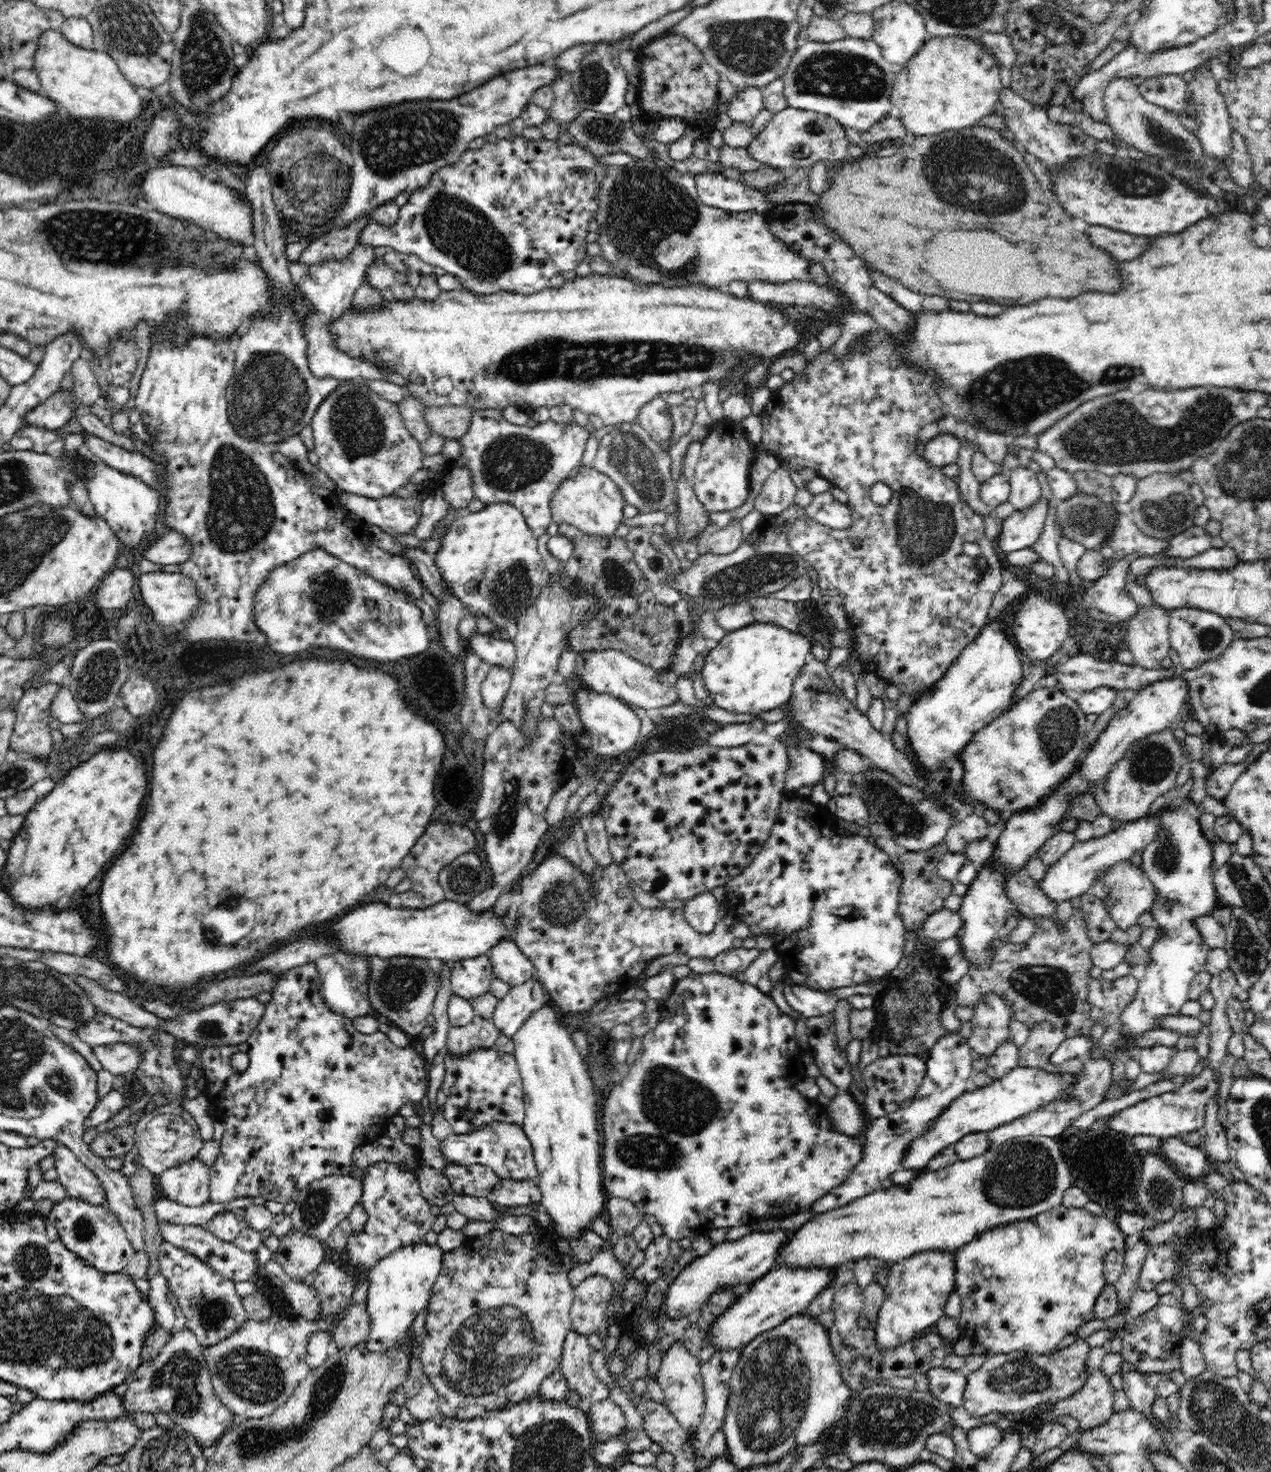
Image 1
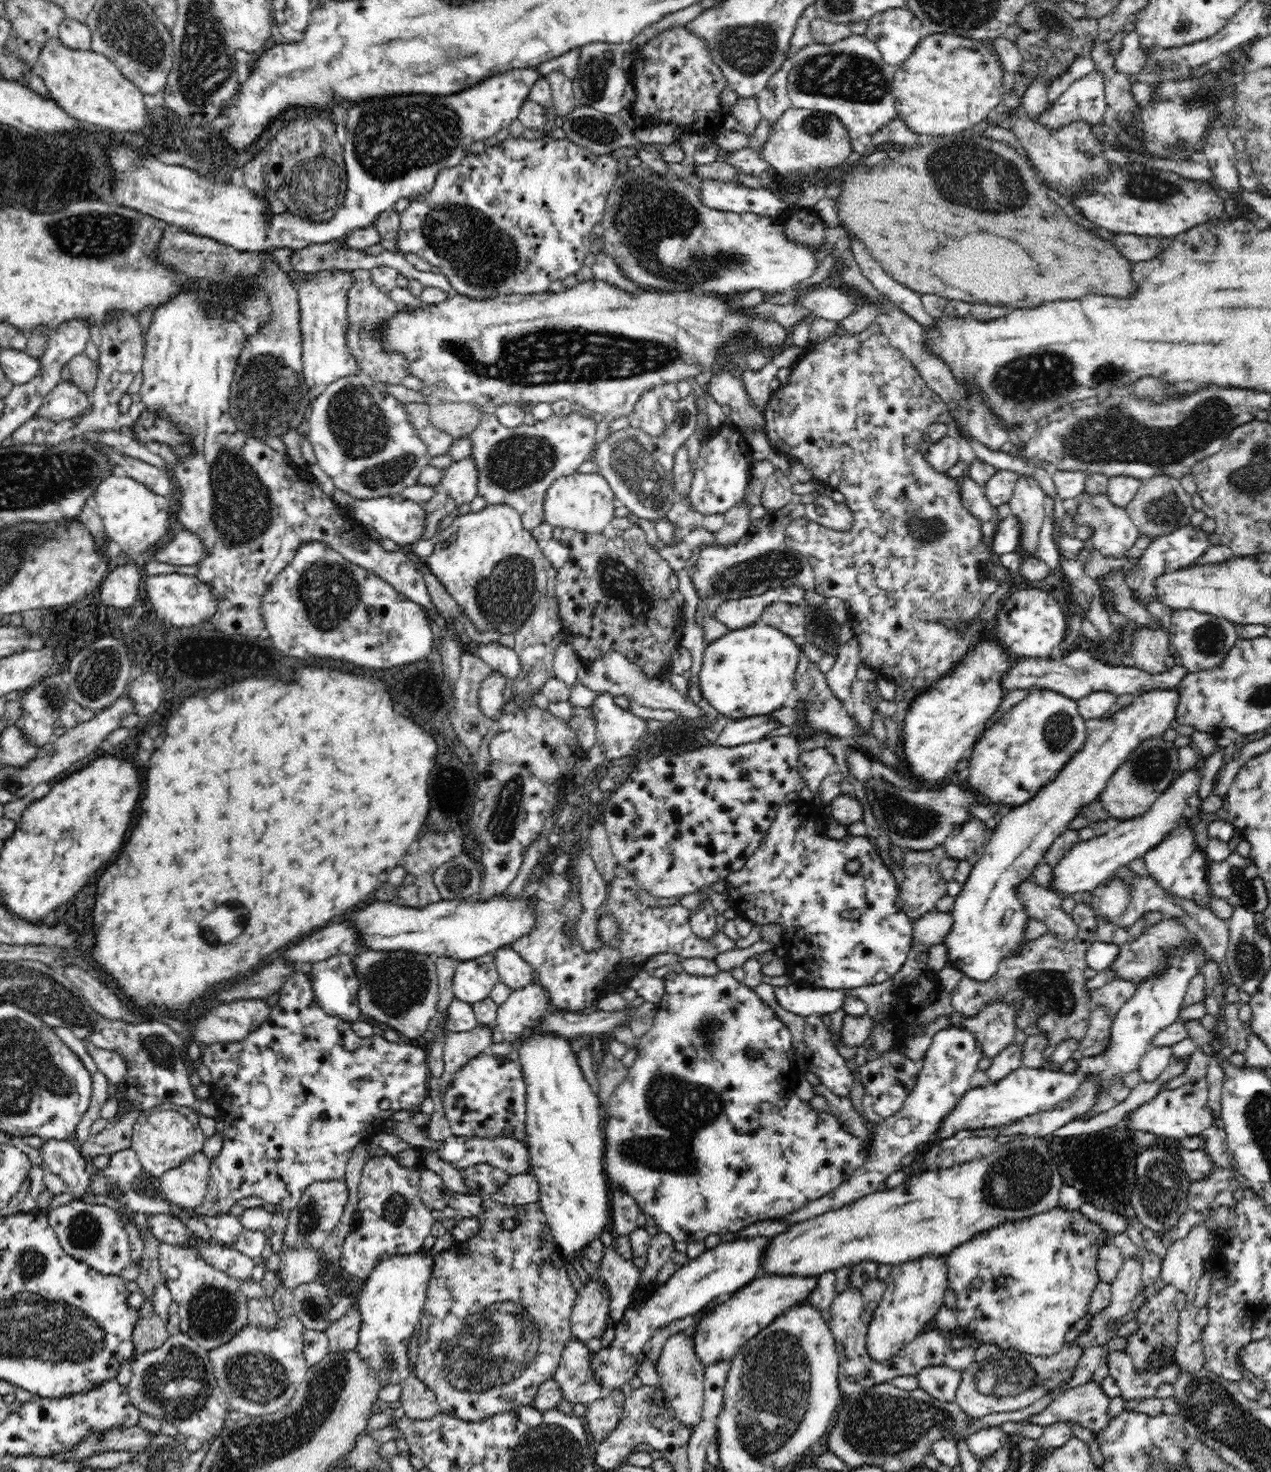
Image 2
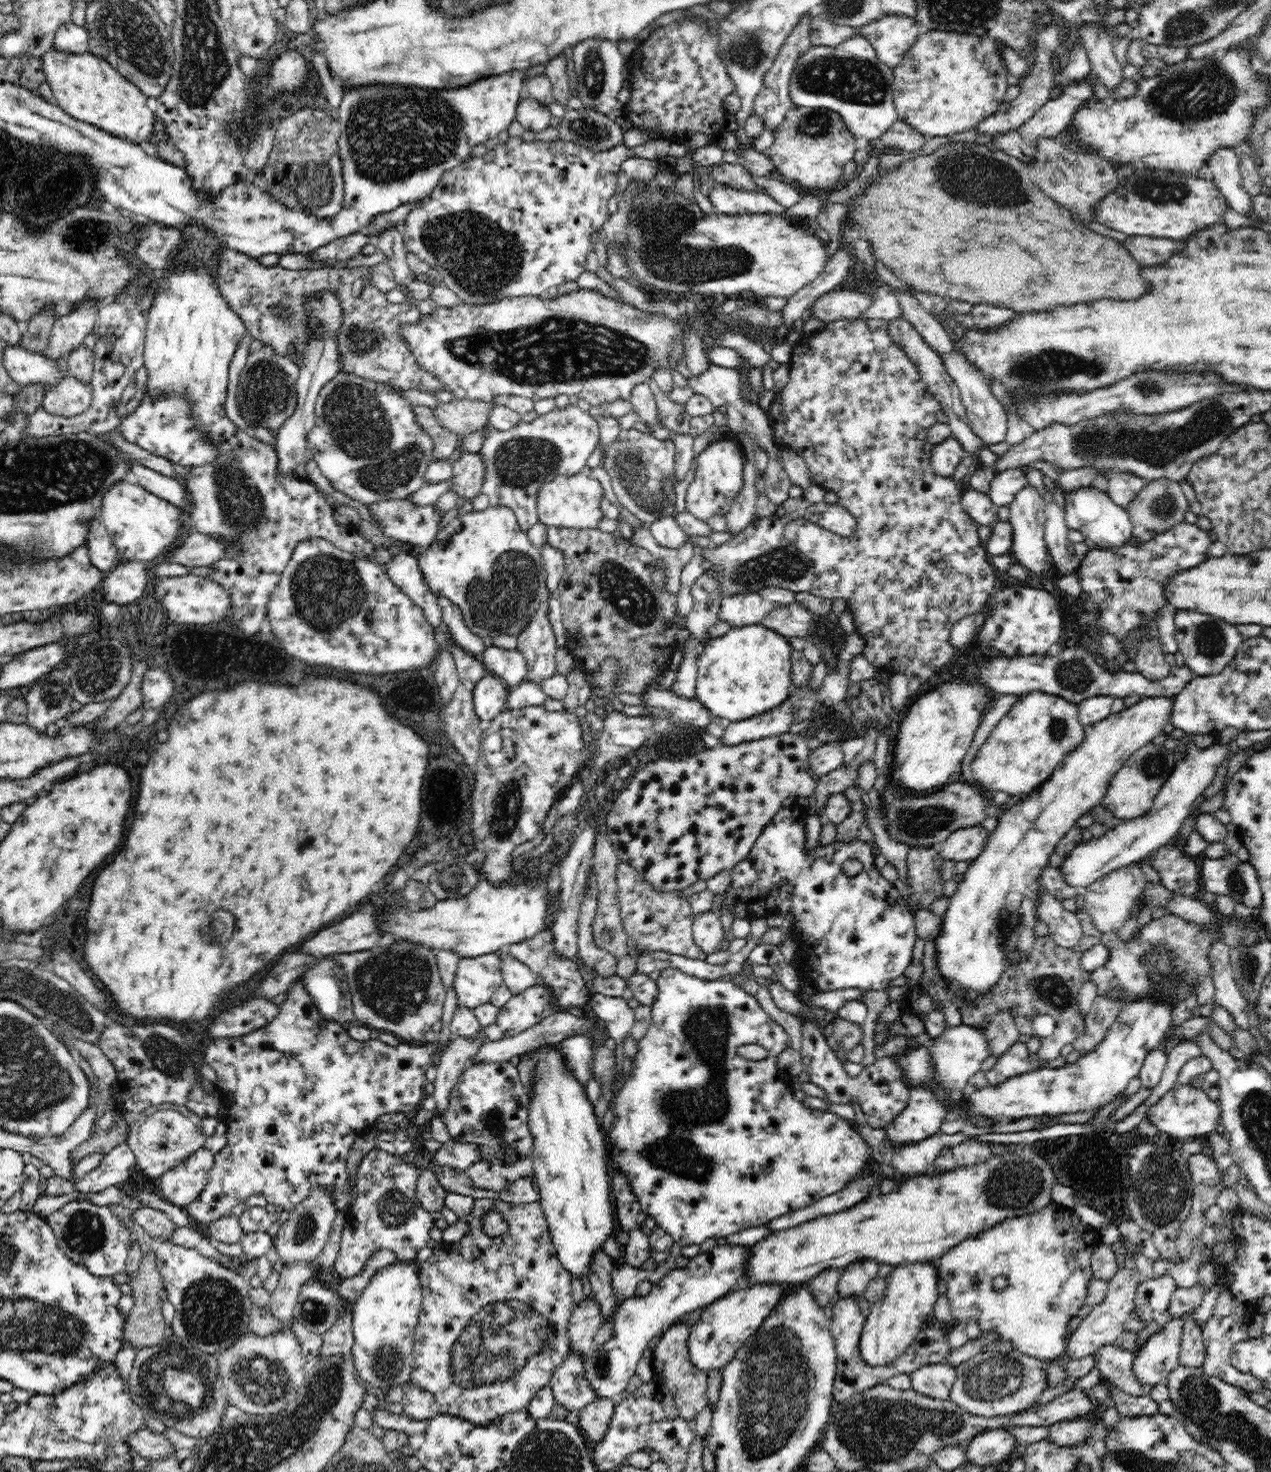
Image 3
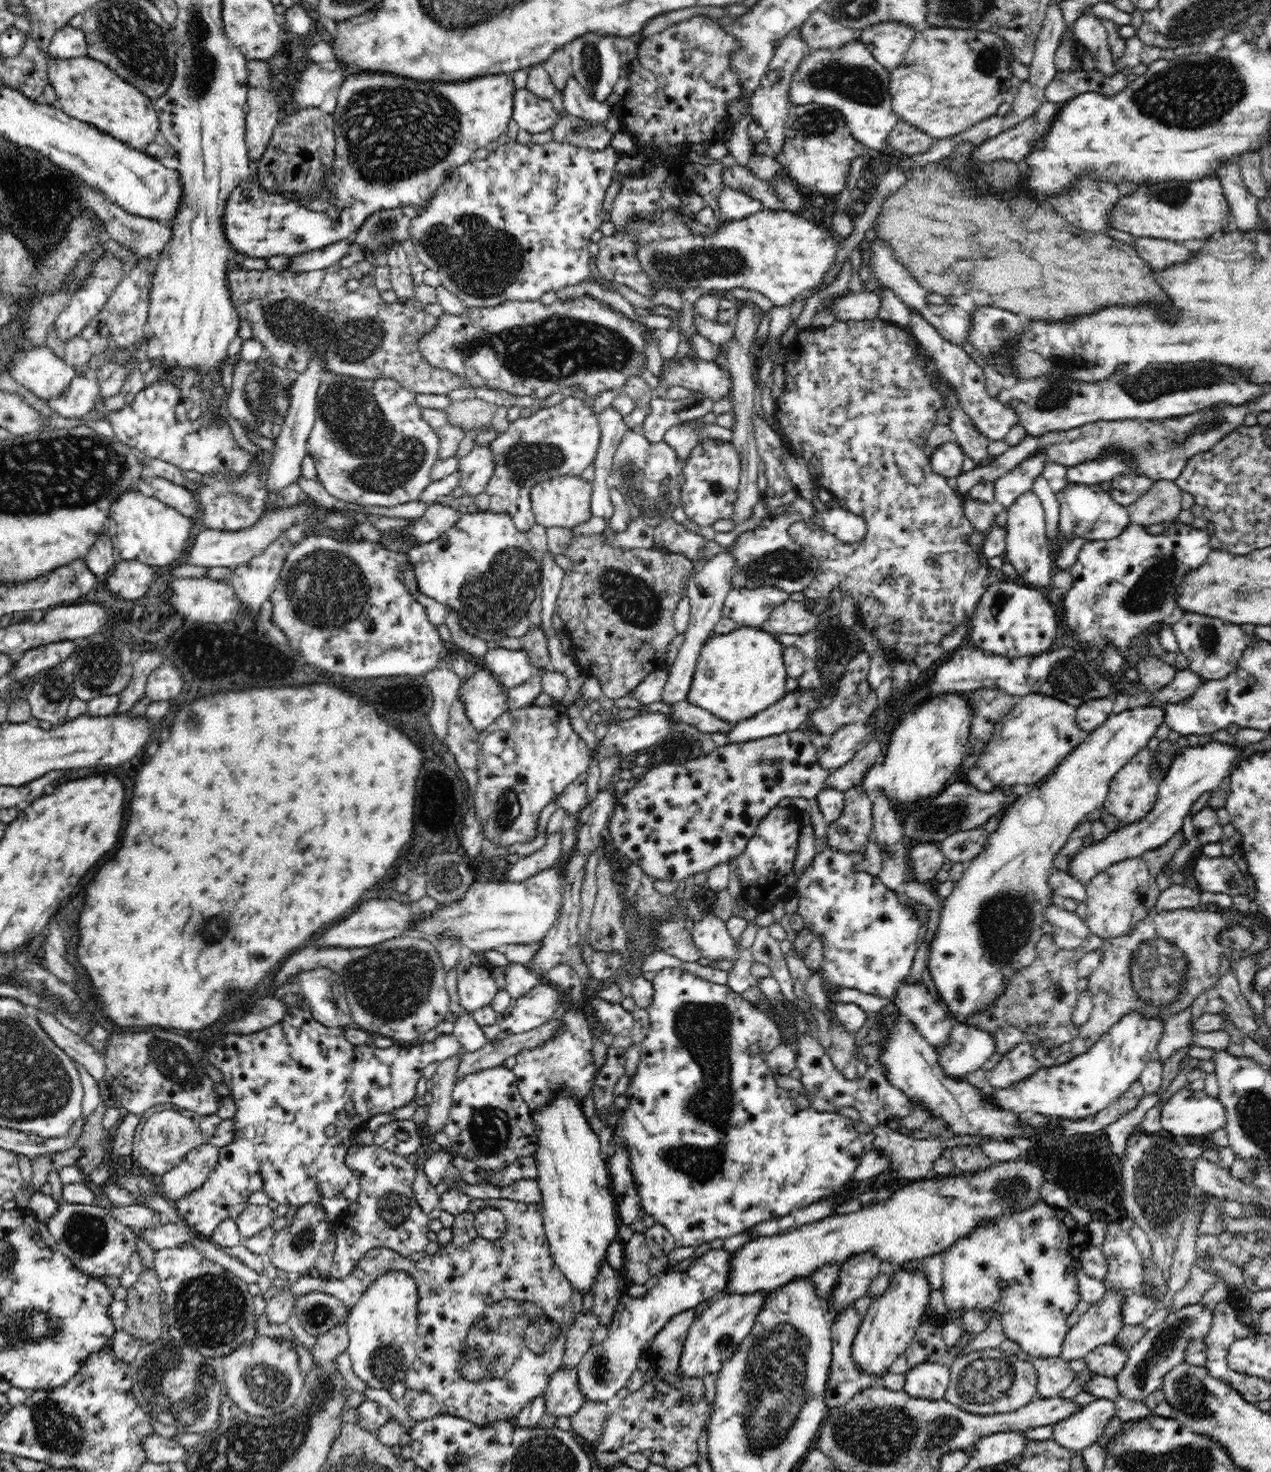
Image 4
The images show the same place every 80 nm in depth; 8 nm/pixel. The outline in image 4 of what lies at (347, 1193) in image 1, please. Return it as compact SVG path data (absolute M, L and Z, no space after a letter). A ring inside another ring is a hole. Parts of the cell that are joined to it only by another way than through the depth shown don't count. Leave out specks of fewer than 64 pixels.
M308 1203L299 1207L294 1222L290 1226L276 1231L272 1247L264 1256L266 1262L271 1263L276 1269L288 1273L290 1277L308 1275L322 1251L322 1246L332 1233L330 1225L326 1224L326 1218L326 1211L322 1207L318 1207L316 1203Z

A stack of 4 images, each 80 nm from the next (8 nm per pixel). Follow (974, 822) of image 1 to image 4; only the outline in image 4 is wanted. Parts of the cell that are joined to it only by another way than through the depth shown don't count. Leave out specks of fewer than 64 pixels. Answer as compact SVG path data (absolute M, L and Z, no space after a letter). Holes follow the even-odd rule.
M979 827L973 830L956 831L938 844L948 862L966 864L983 852L988 837L988 832Z

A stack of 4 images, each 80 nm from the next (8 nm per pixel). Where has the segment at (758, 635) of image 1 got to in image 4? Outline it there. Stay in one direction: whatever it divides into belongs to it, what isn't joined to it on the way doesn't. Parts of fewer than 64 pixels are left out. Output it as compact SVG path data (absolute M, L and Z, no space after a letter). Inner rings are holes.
M738 627L728 634L713 634L702 646L698 655L690 690L684 701L710 711L712 715L735 724L756 716L774 702L778 702L787 692L788 678L784 661L782 661L782 645L775 635L762 630L761 627Z

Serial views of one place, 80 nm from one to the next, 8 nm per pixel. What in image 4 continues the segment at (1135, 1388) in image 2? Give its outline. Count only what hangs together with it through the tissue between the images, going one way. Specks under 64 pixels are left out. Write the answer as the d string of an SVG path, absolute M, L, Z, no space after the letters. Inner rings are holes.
M1110 1343L1094 1348L1090 1354L1084 1356L1086 1371L1095 1375L1114 1377L1122 1371L1127 1360L1126 1352Z

